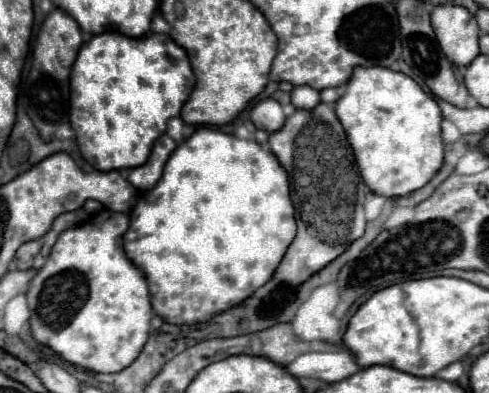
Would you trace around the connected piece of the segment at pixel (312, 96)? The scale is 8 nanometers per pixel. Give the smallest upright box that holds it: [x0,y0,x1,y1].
[290,85,320,107]

